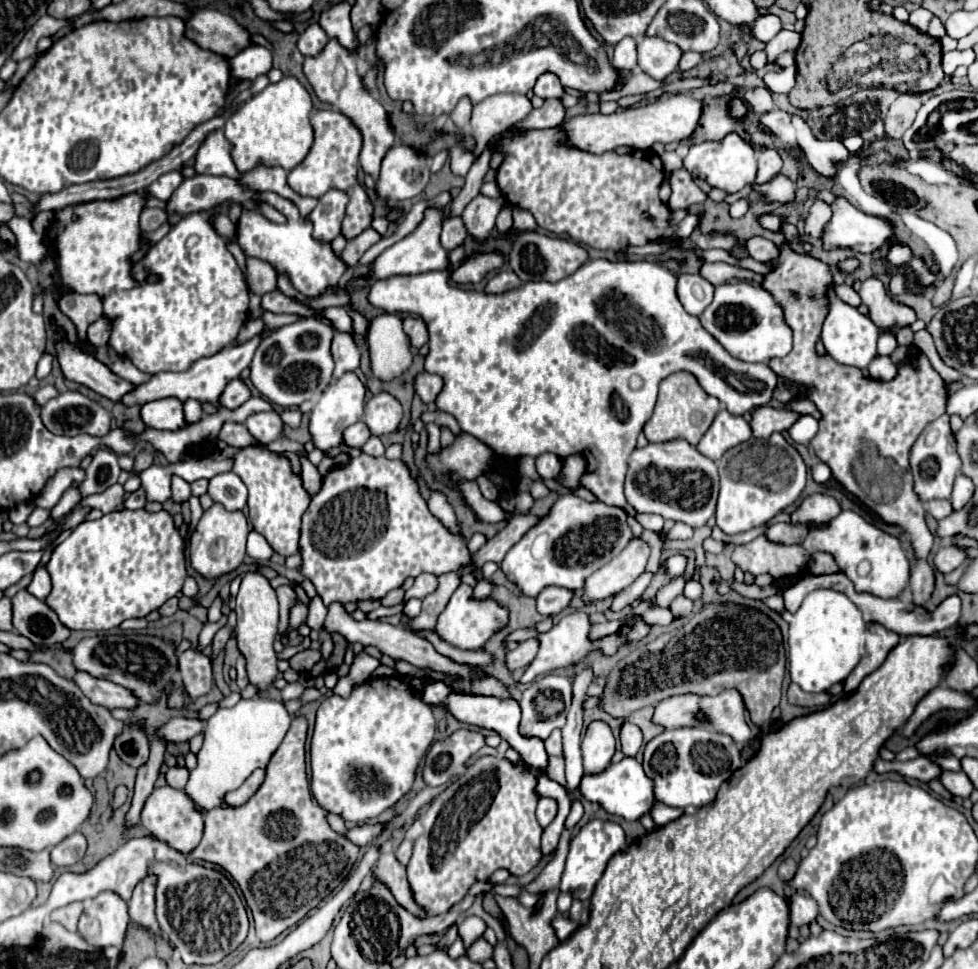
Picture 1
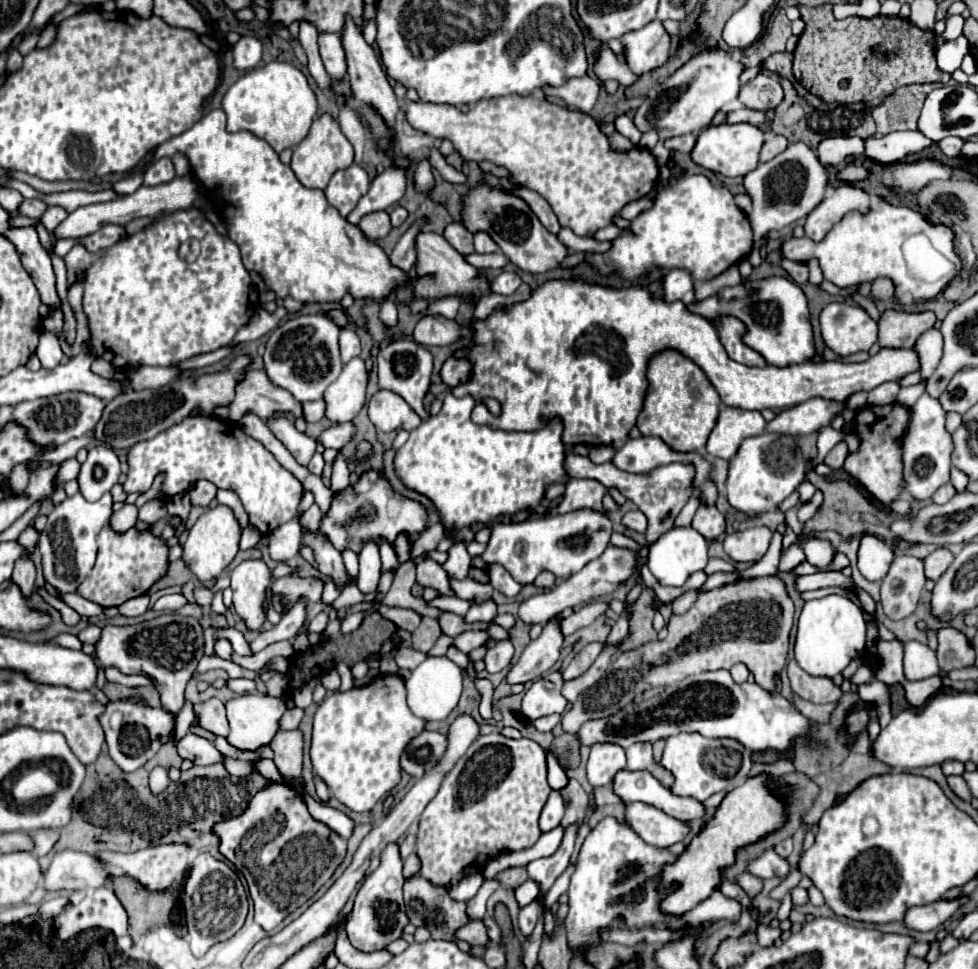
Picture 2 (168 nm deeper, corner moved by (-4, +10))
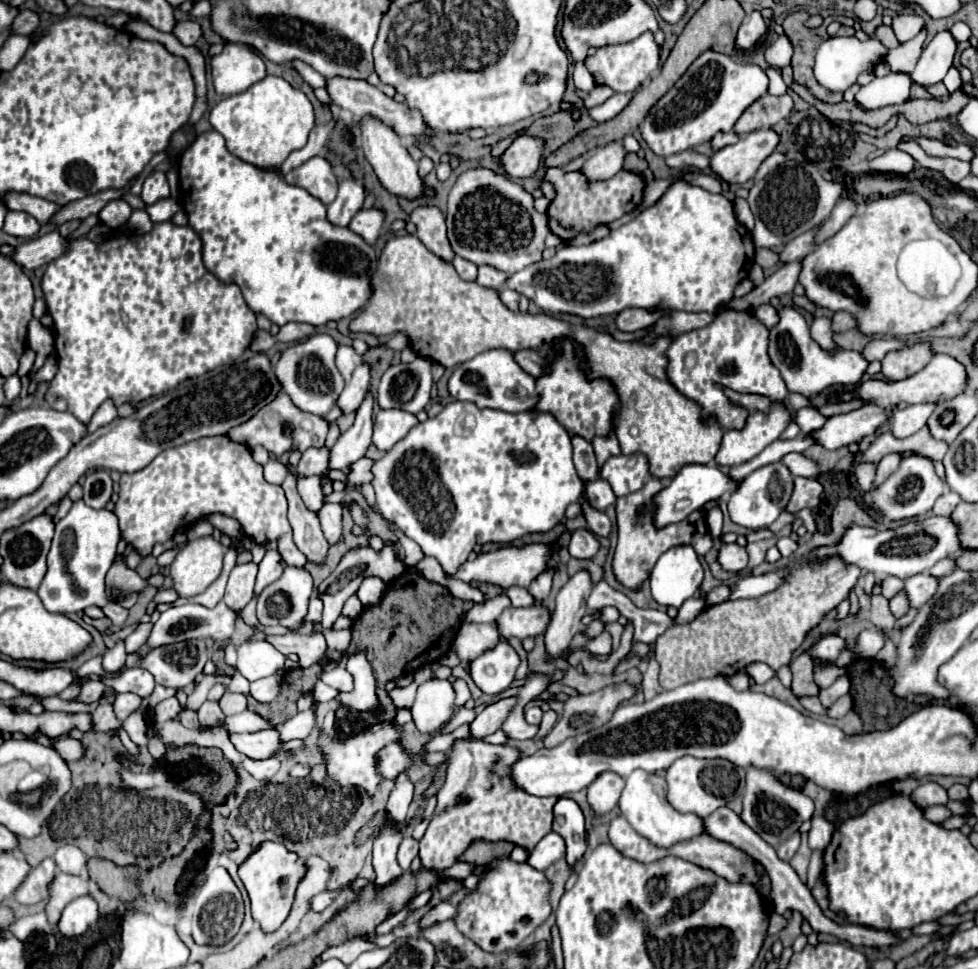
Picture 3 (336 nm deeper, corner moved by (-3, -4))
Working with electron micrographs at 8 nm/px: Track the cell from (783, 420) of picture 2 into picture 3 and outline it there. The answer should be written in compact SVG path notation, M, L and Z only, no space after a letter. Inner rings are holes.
M864 405L864 407L848 411L848 413L826 417L826 423L820 429L812 431L810 437L814 439L814 443L818 443L826 449L846 447L850 443L860 441L866 435L874 435L876 427L882 421L886 421L888 415L890 415L890 411L886 411L882 407Z

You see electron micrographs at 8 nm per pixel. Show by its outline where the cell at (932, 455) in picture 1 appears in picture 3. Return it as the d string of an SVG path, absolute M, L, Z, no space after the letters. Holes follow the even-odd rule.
M914 453L914 455L906 457L906 459L902 459L900 469L896 473L892 473L878 489L868 491L866 501L870 501L872 507L878 509L886 519L896 521L896 519L910 519L910 517L926 515L934 507L936 499L944 491L946 491L946 485L936 475L932 459L928 459L928 457L920 455L920 453Z

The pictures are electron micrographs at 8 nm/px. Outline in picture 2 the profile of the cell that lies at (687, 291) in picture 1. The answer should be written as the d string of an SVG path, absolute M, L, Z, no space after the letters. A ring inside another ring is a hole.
M671 269L661 279L661 299L663 301L683 301L685 305L693 303L693 279L683 269Z

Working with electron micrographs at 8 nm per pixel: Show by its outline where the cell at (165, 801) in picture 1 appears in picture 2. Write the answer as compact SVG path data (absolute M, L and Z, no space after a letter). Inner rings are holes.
M153 767L153 771L149 773L149 785L151 785L153 793L163 793L169 785L167 769L165 767Z

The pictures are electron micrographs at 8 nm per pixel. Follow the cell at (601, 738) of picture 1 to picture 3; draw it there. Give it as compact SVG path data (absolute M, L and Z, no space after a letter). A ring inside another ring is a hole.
M604 771L592 787L588 787L588 803L594 809L596 815L610 813L618 805L618 797L624 789L624 779L620 775L612 775L610 771Z

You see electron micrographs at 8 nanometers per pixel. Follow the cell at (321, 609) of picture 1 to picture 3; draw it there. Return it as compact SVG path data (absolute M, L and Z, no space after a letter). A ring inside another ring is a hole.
M204 437L192 443L184 443L180 447L170 447L162 451L148 467L136 473L122 473L120 479L120 493L116 501L116 517L120 521L122 535L128 543L132 543L142 555L150 555L154 543L168 541L178 527L194 525L206 513L224 513L240 521L244 533L252 537L258 545L266 545L268 541L278 541L277 549L289 566L303 567L308 561L296 547L290 523L288 523L288 499L284 499L284 489L280 485L272 485L264 479L262 465L258 465L248 447L242 443L234 443L228 437Z

